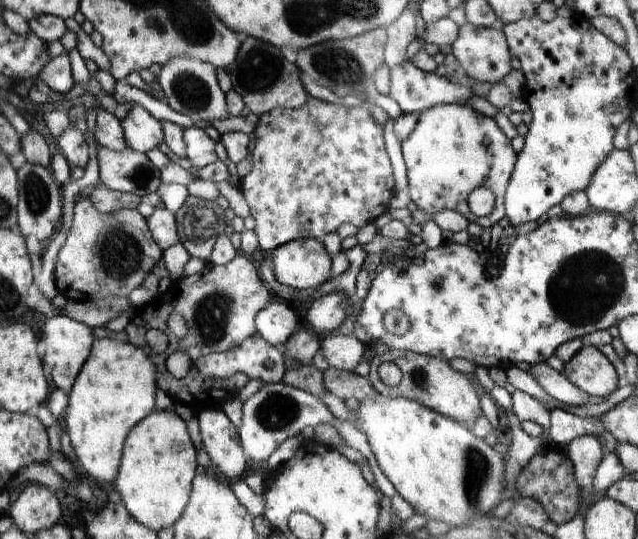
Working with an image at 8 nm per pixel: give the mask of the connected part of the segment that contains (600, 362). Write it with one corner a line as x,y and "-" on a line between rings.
584,346
579,353
575,353
571,357
571,361
564,364
561,375
589,396
599,397
599,399
604,400
611,396
611,392
619,384
622,384
622,381
618,380
618,373
616,372
615,366
595,346

